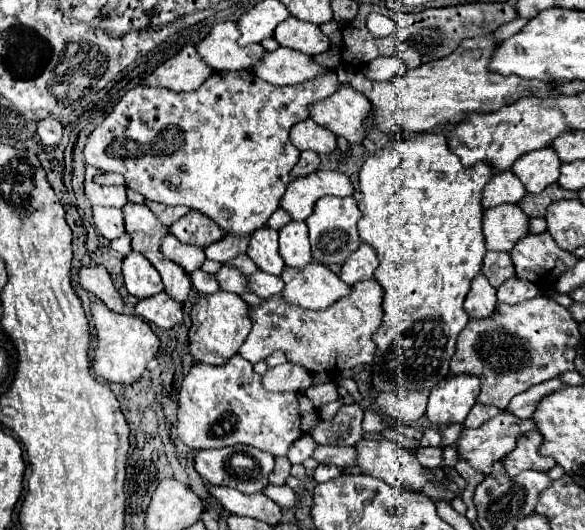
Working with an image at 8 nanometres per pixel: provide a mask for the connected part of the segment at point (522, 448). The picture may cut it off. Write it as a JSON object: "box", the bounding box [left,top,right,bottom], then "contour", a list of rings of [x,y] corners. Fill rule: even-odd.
{"box":[503,430,557,476],"contour":[[[531,430],[529,434],[521,436],[517,440],[517,446],[513,452],[509,452],[503,458],[505,470],[509,476],[517,476],[523,470],[539,470],[549,472],[557,462],[553,458],[539,454],[539,444],[543,442],[543,436],[537,430]]]}

